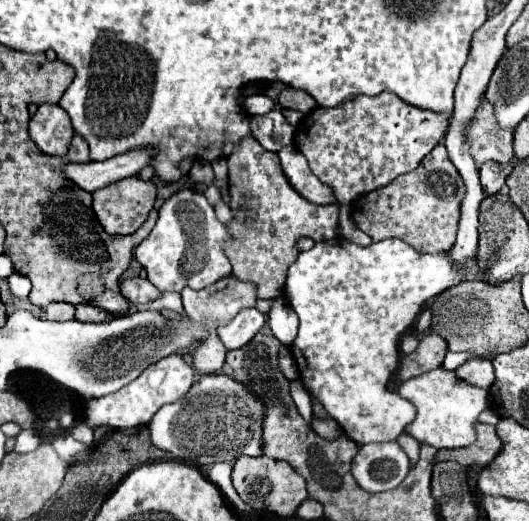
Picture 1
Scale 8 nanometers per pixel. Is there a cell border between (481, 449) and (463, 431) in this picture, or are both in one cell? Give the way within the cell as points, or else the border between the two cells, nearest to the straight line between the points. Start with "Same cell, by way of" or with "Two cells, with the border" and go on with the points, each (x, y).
Two cells, with the border (437, 449), (453, 450), (470, 446), (470, 444), (473, 444), (476, 441), (477, 434), (475, 431), (475, 425), (479, 423)

